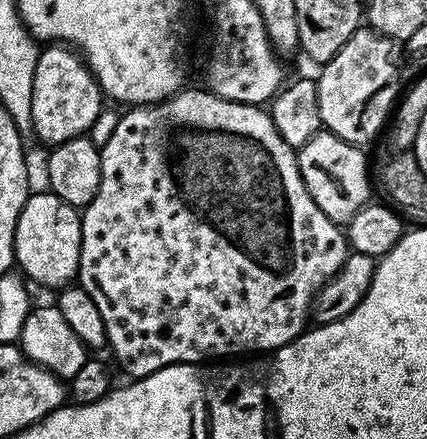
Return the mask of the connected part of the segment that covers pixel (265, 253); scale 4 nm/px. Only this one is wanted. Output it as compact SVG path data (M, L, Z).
M181 90L175 96L170 96L166 100L160 101L158 104L142 104L132 106L119 117L114 132L110 135L110 140L106 142L100 149L100 181L98 182L98 194L94 194L94 198L88 205L82 209L80 217L80 270L78 273L79 287L86 290L86 294L90 294L90 298L94 298L94 306L98 306L98 310L102 314L102 322L108 331L107 347L112 348L112 352L116 355L116 360L129 372L129 377L139 378L141 376L149 376L152 372L162 370L171 364L198 364L201 362L212 362L217 358L236 358L239 352L248 352L244 354L271 354L276 349L286 346L291 340L296 340L303 334L310 324L310 313L312 311L312 300L316 297L316 291L322 287L333 274L342 267L345 260L350 255L350 245L346 239L345 233L342 231L341 225L336 224L329 216L322 214L322 210L314 202L314 198L310 198L310 194L304 185L304 179L300 173L300 162L297 153L282 138L282 134L278 134L278 130L274 126L271 115L263 107L255 104L239 104L233 100L227 100L221 96L215 96L213 92L201 90L201 92L187 92Z

